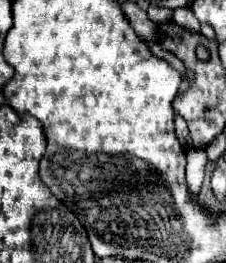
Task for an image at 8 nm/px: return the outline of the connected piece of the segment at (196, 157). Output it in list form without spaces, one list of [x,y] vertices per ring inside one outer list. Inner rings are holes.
[[[190,148],[190,152],[186,152],[188,164],[186,164],[186,182],[188,182],[188,190],[192,194],[192,198],[198,198],[198,192],[202,188],[202,180],[204,180],[204,172],[206,172],[206,152],[204,150],[194,150]]]

